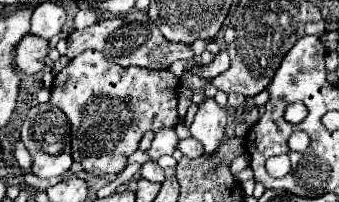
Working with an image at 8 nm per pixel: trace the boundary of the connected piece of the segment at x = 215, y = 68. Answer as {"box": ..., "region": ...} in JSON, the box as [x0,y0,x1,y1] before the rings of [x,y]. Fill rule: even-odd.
{"box":[190,50,230,78],"region":[[[222,50],[222,52],[218,52],[218,54],[214,56],[214,60],[212,60],[208,66],[196,65],[190,71],[194,74],[198,74],[198,76],[202,76],[202,78],[214,78],[214,76],[226,72],[228,68],[230,68],[228,52]]]}

